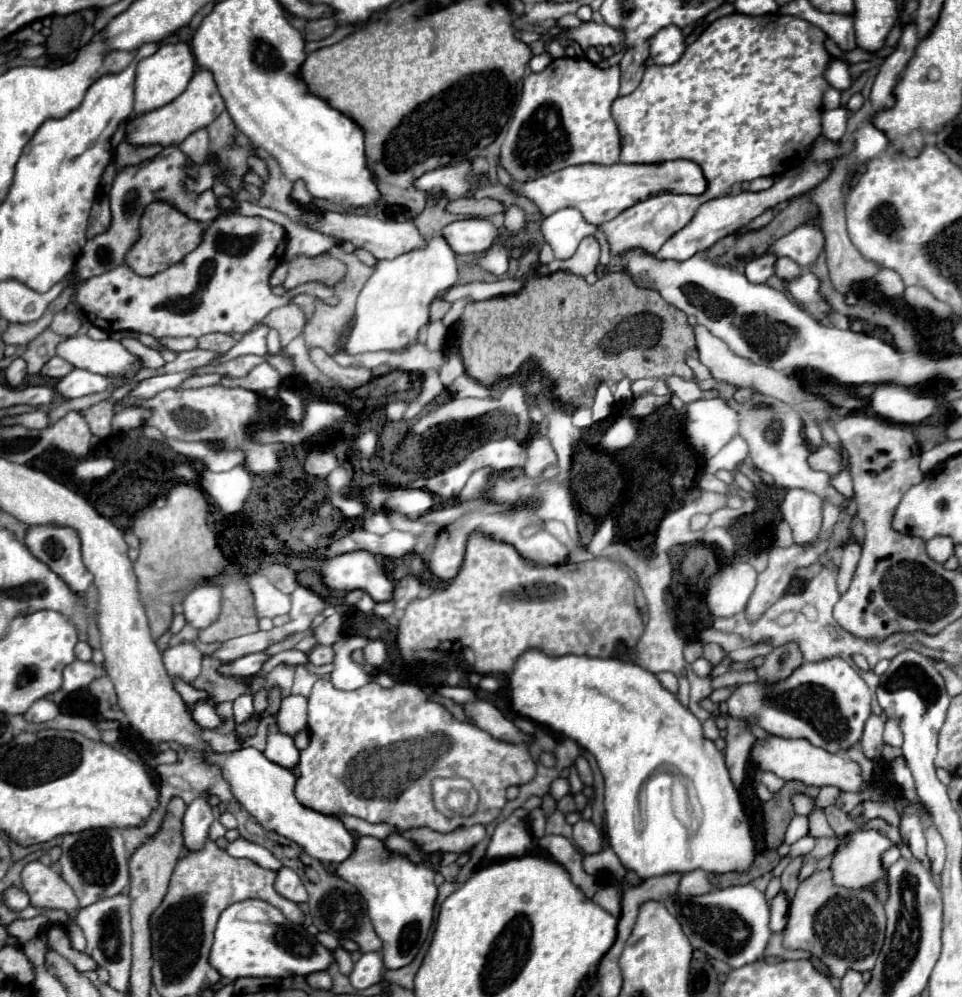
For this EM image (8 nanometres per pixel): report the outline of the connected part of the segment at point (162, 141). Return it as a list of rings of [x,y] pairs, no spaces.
[[[200,69],[190,79],[186,91],[180,97],[176,97],[172,103],[168,103],[168,105],[164,105],[160,109],[148,111],[148,113],[144,113],[144,115],[140,115],[136,119],[132,119],[126,125],[126,141],[132,141],[132,145],[136,145],[136,147],[180,145],[194,131],[202,129],[202,127],[208,127],[222,111],[224,111],[224,99],[220,97],[220,93],[216,89],[212,73]]]

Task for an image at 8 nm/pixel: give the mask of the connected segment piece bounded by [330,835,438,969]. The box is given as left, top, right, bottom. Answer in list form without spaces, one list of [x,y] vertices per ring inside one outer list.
[[[358,835],[354,853],[338,867],[330,865],[330,871],[352,883],[366,899],[368,915],[382,939],[384,967],[402,969],[410,965],[426,941],[434,919],[434,903],[438,897],[434,867],[410,863],[406,857],[390,853],[380,839]]]

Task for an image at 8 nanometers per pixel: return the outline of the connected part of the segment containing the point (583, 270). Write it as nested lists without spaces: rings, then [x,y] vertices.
[[[586,237],[580,243],[578,251],[570,259],[566,259],[566,261],[552,261],[552,263],[548,263],[548,269],[550,271],[562,269],[562,271],[574,273],[576,277],[586,277],[586,275],[596,271],[598,261],[600,261],[600,245],[598,245],[596,237]]]

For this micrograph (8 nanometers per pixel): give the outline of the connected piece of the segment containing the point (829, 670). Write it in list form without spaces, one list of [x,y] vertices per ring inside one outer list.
[[[828,657],[814,663],[800,665],[786,681],[774,685],[774,687],[762,687],[760,683],[746,683],[740,685],[726,701],[728,715],[732,717],[754,717],[756,723],[766,729],[772,735],[786,737],[786,739],[806,739],[816,747],[822,747],[830,753],[844,753],[848,747],[856,745],[862,737],[864,721],[870,717],[870,701],[872,693],[864,679],[858,675],[854,667],[850,667],[842,657]]]

